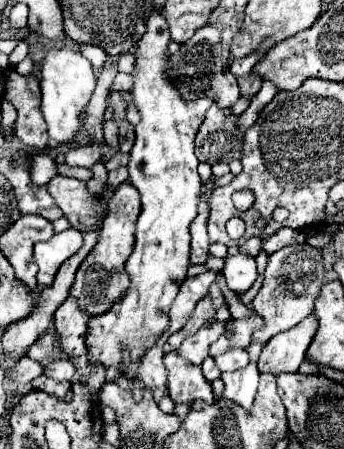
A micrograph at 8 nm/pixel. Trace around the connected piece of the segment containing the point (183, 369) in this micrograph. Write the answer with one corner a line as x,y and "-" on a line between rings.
169,352
163,356
165,368
167,368
167,390
169,396
175,404
181,402
193,402
193,400
205,400
205,402
213,402
213,388
211,384
205,380
205,376
201,374
199,366
193,366
191,362
187,362
183,356
179,356
177,352

